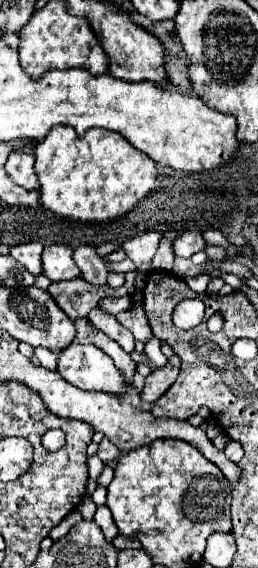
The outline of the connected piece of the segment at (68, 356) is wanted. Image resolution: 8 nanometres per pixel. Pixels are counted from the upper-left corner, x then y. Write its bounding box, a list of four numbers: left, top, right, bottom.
[57,344,125,394]

